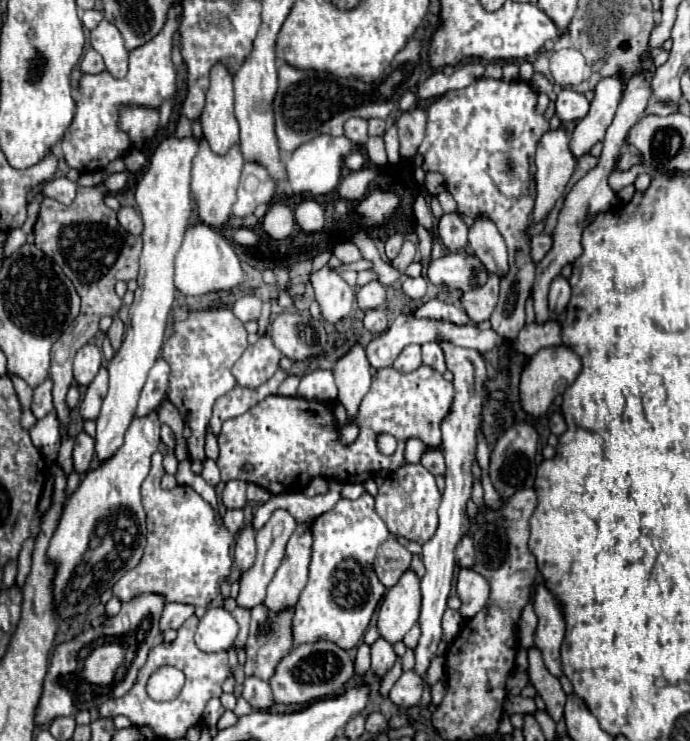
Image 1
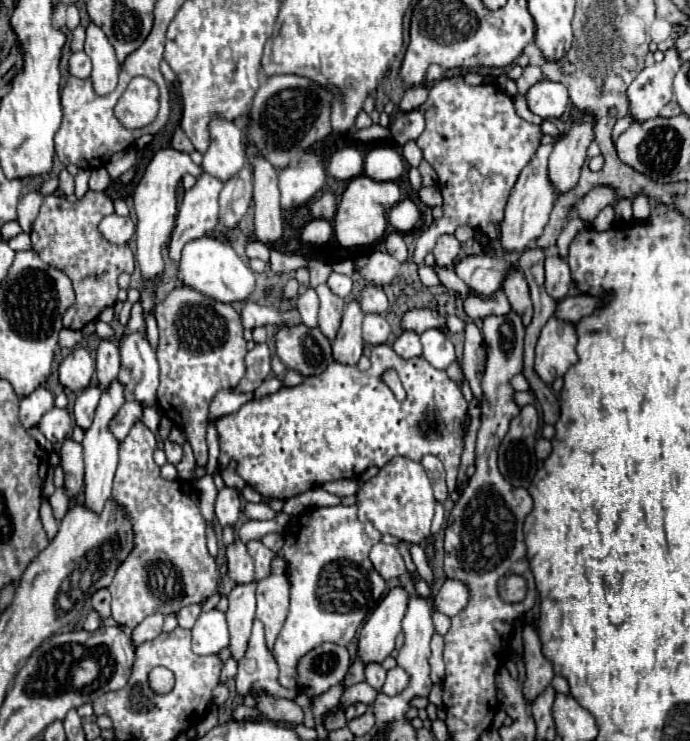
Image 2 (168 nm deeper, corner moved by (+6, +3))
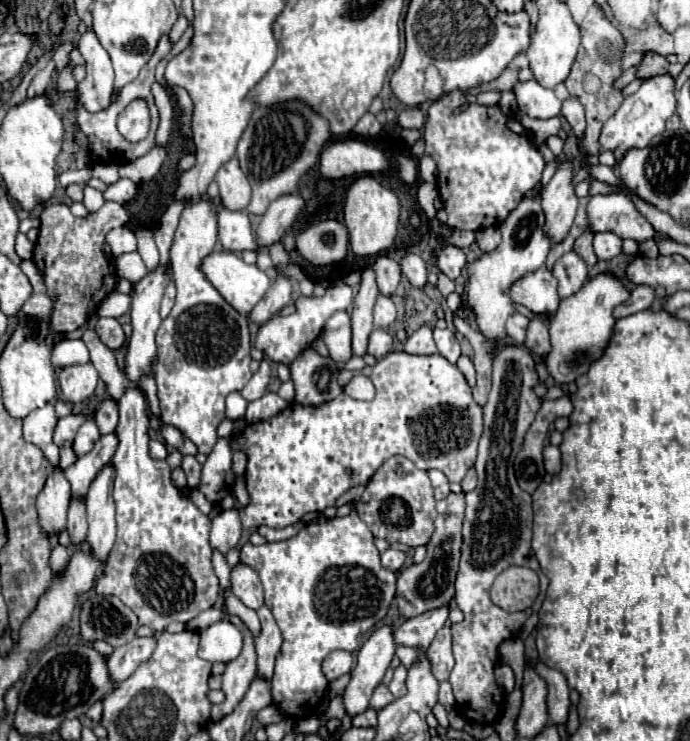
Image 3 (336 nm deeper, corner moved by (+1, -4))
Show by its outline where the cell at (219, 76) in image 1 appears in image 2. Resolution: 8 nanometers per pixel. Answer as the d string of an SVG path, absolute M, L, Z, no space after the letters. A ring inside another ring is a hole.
M214 118L210 124L212 144L204 154L202 168L206 174L226 182L246 166L246 154L242 144L242 130L224 118Z

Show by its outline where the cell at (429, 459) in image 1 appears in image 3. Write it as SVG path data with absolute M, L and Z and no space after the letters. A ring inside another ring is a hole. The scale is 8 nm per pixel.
M431 469L429 471L429 477L431 477L431 483L433 483L433 489L435 489L435 499L445 499L451 491L449 491L449 481L447 477L437 471L437 469Z

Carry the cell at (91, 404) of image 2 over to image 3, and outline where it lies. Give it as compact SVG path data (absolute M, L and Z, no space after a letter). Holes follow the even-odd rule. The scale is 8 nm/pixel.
M87 419L87 421L81 425L81 429L77 431L77 437L75 437L75 443L73 443L75 453L77 453L79 457L85 455L85 453L89 453L89 449L93 449L93 445L95 445L95 441L97 441L99 435L101 435L101 433L99 433L99 429L97 429L95 419Z

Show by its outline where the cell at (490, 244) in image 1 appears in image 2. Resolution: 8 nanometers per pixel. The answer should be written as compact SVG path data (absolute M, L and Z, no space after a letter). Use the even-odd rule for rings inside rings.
M512 272L506 280L504 280L504 294L508 296L512 310L516 314L520 314L524 326L530 324L532 320L532 300L530 300L530 290L528 284L524 280L524 276L520 272Z

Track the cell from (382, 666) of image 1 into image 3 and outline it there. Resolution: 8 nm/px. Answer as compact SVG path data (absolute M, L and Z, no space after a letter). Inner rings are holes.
M377 685L375 687L375 691L373 691L373 697L371 697L371 707L375 709L375 711L379 711L379 709L383 709L385 705L389 705L391 701L393 701L395 697L389 693L389 689L387 689L387 685Z

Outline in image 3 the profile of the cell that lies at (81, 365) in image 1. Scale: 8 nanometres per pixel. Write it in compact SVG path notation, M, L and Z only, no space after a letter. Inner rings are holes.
M93 363L71 365L71 367L61 369L59 387L61 387L65 401L81 403L89 395L93 395L95 387L97 387L97 379L99 379L99 373L93 367Z

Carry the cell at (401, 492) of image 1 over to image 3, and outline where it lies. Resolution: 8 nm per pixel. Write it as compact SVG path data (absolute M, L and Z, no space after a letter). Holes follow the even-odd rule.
M391 457L367 483L367 489L357 503L357 513L375 537L387 539L389 543L405 543L409 547L427 545L437 517L433 487L427 471L417 469L405 457Z

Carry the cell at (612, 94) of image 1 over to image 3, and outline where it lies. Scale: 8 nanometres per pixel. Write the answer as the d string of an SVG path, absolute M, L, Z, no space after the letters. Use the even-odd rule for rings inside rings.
M561 161L553 179L543 189L543 213L545 213L545 231L551 241L561 241L569 227L573 225L577 211L577 195L575 195L575 165L571 161Z

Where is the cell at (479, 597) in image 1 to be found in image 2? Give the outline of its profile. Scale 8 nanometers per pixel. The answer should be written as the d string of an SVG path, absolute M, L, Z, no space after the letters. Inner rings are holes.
M446 580L440 592L434 596L434 608L446 616L456 616L468 604L468 596L470 592L464 582Z

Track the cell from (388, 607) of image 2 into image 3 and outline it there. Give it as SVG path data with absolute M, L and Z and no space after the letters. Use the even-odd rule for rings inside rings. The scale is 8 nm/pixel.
M385 623L377 627L357 653L357 665L351 671L351 681L345 687L343 701L347 713L353 717L369 707L373 689L383 681L391 659L395 657L395 627Z

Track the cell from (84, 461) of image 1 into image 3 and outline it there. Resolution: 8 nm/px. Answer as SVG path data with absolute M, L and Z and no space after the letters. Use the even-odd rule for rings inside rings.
M73 497L69 503L69 517L67 517L67 531L73 543L85 541L87 535L87 519L85 519L85 499Z

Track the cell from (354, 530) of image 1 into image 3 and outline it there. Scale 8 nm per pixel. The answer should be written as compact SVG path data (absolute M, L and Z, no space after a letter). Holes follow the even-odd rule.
M351 511L347 517L333 517L325 523L309 523L295 537L285 541L243 545L241 561L259 573L265 591L265 605L271 609L283 633L283 645L281 653L277 655L273 675L275 707L299 709L299 713L313 715L323 701L325 689L329 685L321 673L321 661L337 649L355 651L361 639L365 639L365 635L373 629L373 625L387 615L387 609L395 597L397 575L381 567L379 551L373 539L375 537L369 527L359 519L355 511Z

